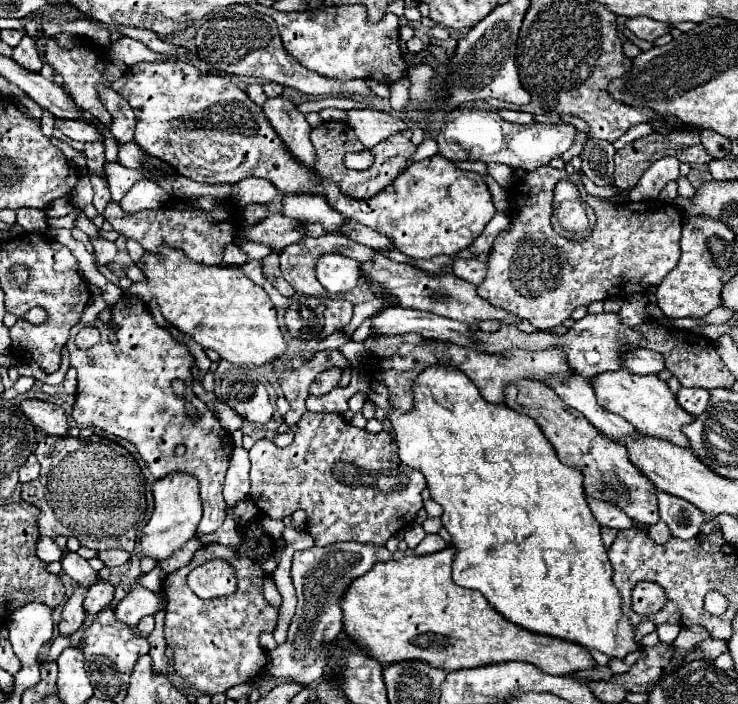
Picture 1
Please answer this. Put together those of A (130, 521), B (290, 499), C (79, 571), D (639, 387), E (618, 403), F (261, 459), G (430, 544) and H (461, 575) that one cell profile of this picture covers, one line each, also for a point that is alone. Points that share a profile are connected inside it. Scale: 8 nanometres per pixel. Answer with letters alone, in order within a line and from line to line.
A
B F
C
D E
G
H

